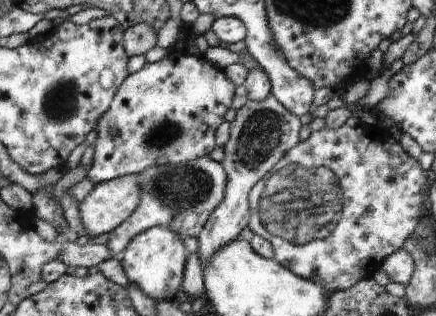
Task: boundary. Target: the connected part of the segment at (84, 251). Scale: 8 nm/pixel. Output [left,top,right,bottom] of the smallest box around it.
[56,240,121,269]

